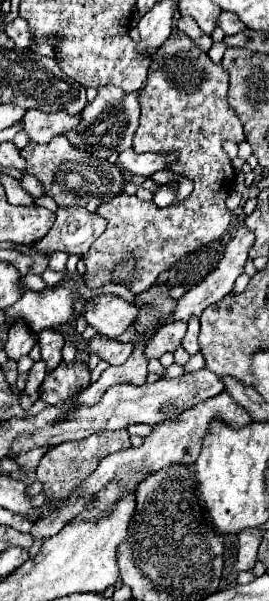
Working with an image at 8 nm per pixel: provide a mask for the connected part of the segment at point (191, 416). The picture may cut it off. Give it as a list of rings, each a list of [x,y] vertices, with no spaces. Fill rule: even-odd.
[[[222,391],[220,395],[216,397],[210,397],[202,403],[198,403],[196,407],[192,407],[190,411],[184,411],[176,421],[168,421],[168,423],[160,423],[154,427],[154,431],[144,439],[144,443],[140,447],[130,447],[130,449],[124,449],[124,451],[116,451],[112,455],[106,455],[98,469],[90,475],[90,479],[86,479],[80,489],[68,497],[66,505],[58,511],[54,511],[52,515],[48,517],[42,517],[38,519],[38,523],[34,523],[30,535],[34,539],[50,539],[52,535],[56,535],[70,519],[74,519],[78,513],[84,511],[86,507],[86,501],[90,501],[100,489],[106,487],[108,481],[112,481],[114,477],[120,481],[120,485],[124,491],[133,491],[135,487],[146,477],[152,474],[152,471],[160,471],[164,467],[170,467],[170,465],[192,465],[198,455],[200,455],[200,447],[202,447],[202,441],[204,437],[208,435],[210,431],[210,423],[214,419],[220,419],[224,421],[226,425],[230,427],[244,427],[248,423],[252,423],[252,415],[242,407],[238,405],[226,391]]]

